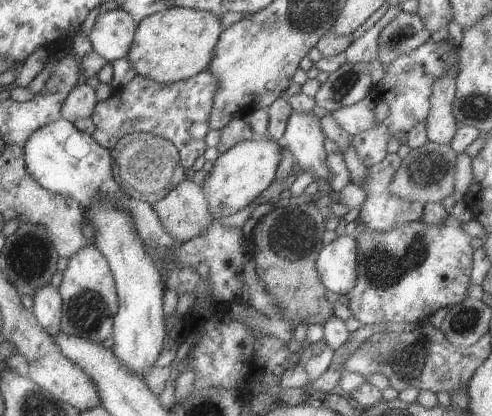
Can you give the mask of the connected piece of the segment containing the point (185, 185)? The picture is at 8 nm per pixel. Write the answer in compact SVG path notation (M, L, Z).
M183 179L161 200L151 205L159 224L177 244L183 244L205 232L213 224L213 216L201 187Z

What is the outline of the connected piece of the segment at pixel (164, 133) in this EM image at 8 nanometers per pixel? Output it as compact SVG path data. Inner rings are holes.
M209 70L174 84L162 84L135 75L125 86L111 92L109 98L99 99L95 104L89 117L95 128L91 138L102 148L111 151L119 140L133 133L153 134L171 142L178 152L180 165L185 171L189 170L207 148L204 137L210 130L207 120L217 86L219 80Z

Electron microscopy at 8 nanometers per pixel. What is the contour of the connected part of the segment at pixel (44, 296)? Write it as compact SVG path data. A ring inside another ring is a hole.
M51 284L41 286L32 297L32 314L37 324L51 338L60 331L62 300L57 288Z

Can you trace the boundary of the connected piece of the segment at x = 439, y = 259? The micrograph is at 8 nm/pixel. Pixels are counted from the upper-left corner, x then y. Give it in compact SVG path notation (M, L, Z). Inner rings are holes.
M447 215L435 226L429 226L419 219L388 232L365 229L355 233L353 237L357 242L357 278L353 289L345 295L351 315L361 325L383 326L391 322L420 324L440 308L463 302L468 297L467 289L471 284L473 250L470 246L471 237L463 232L461 225L459 220Z

